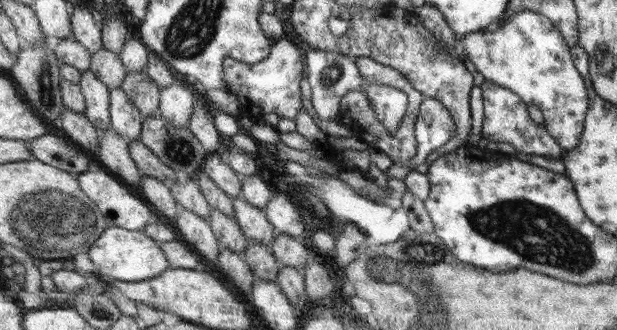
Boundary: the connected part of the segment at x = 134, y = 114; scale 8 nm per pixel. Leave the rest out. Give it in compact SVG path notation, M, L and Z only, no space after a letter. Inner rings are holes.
M122 87L109 89L109 113L112 118L112 128L126 140L138 141L145 115L130 102Z

